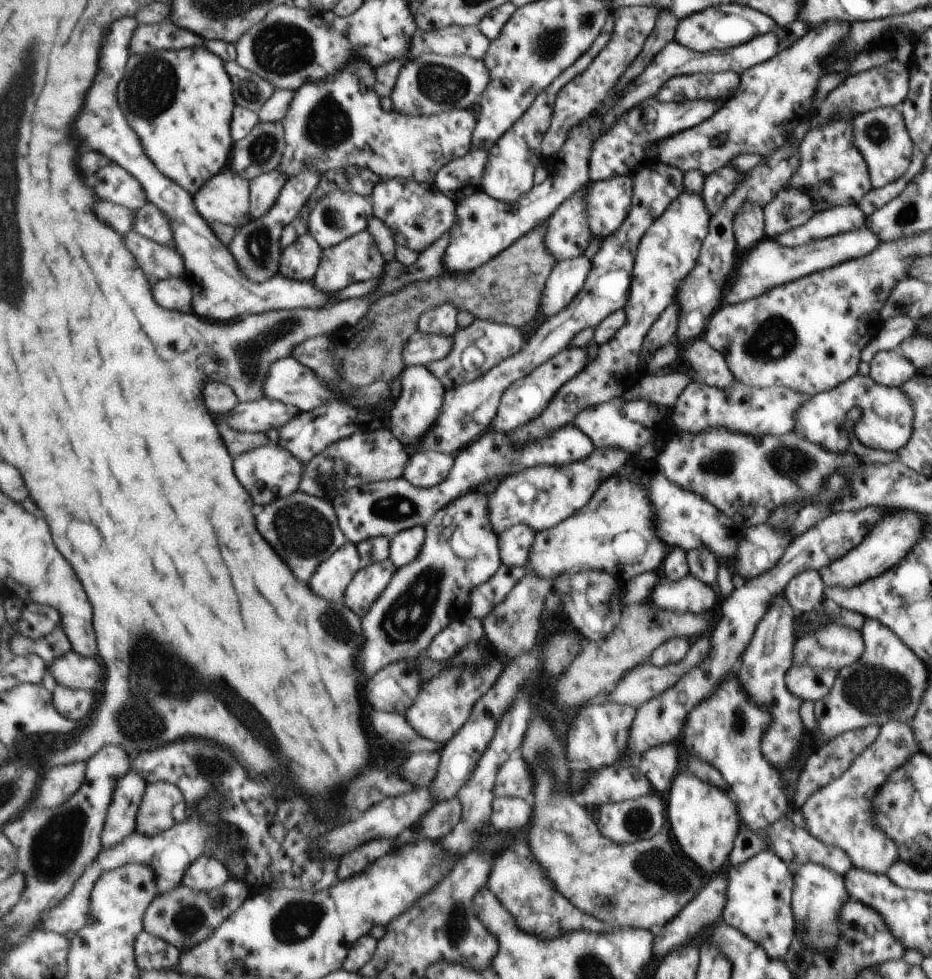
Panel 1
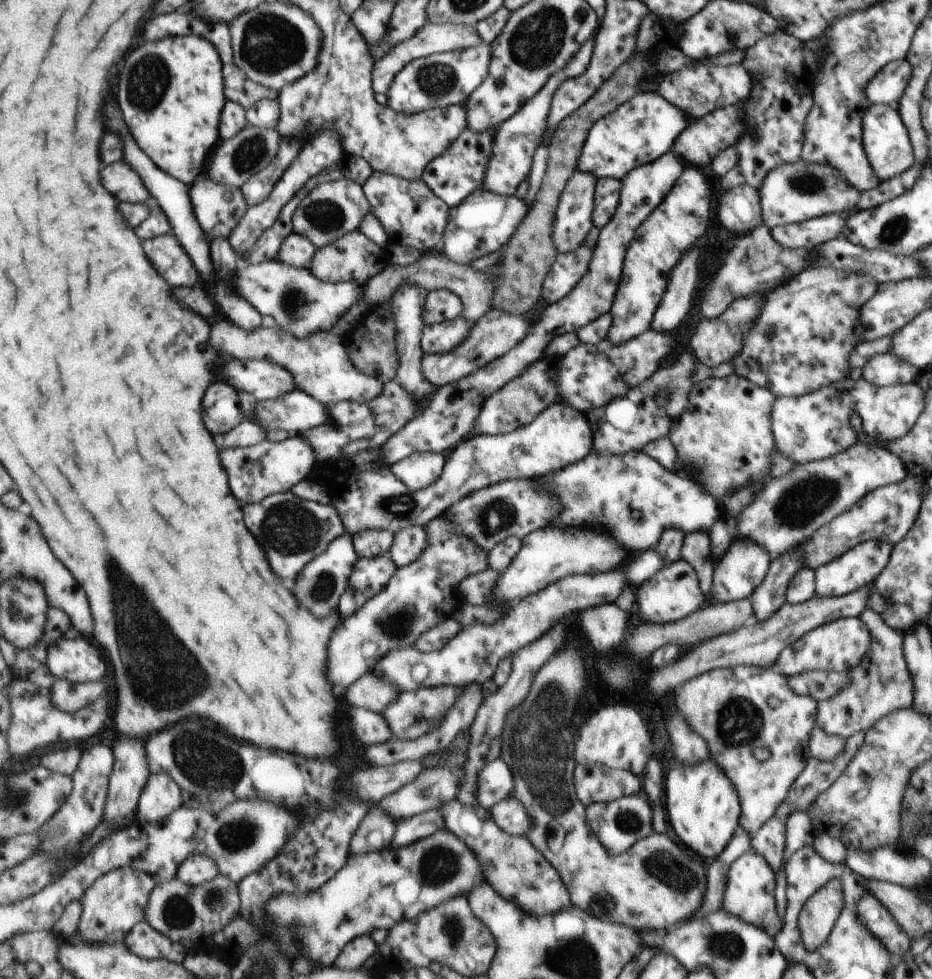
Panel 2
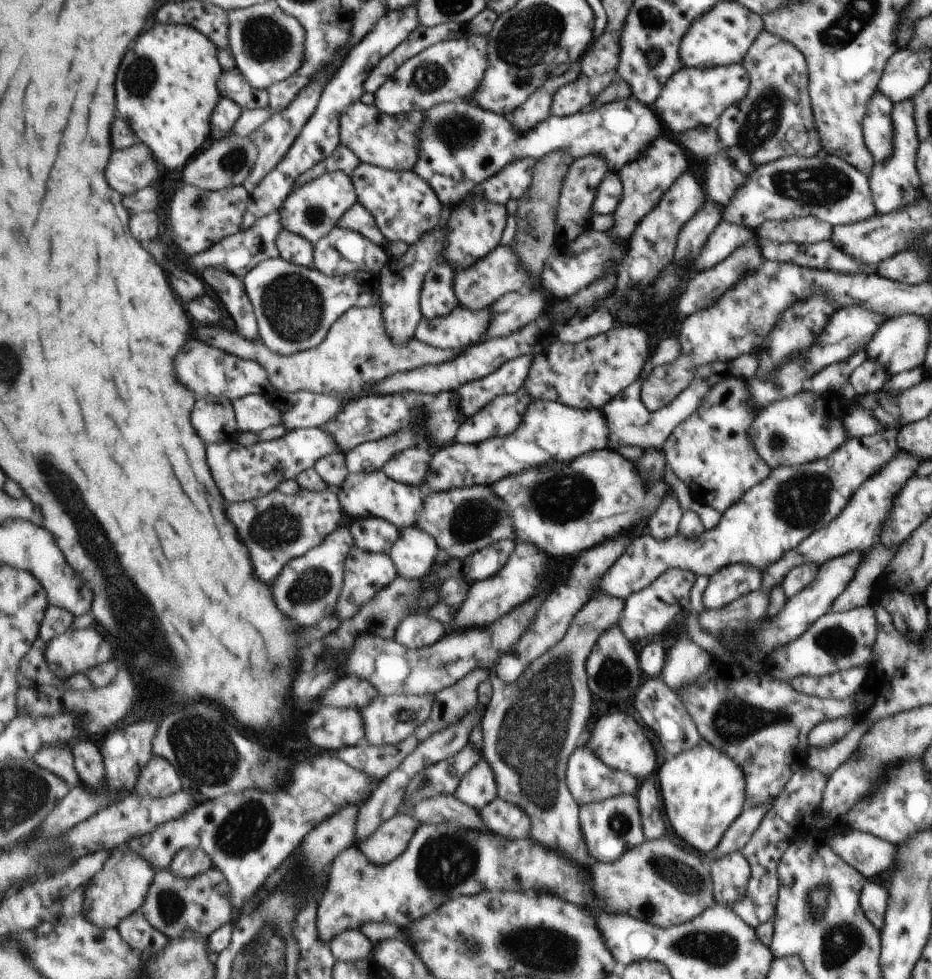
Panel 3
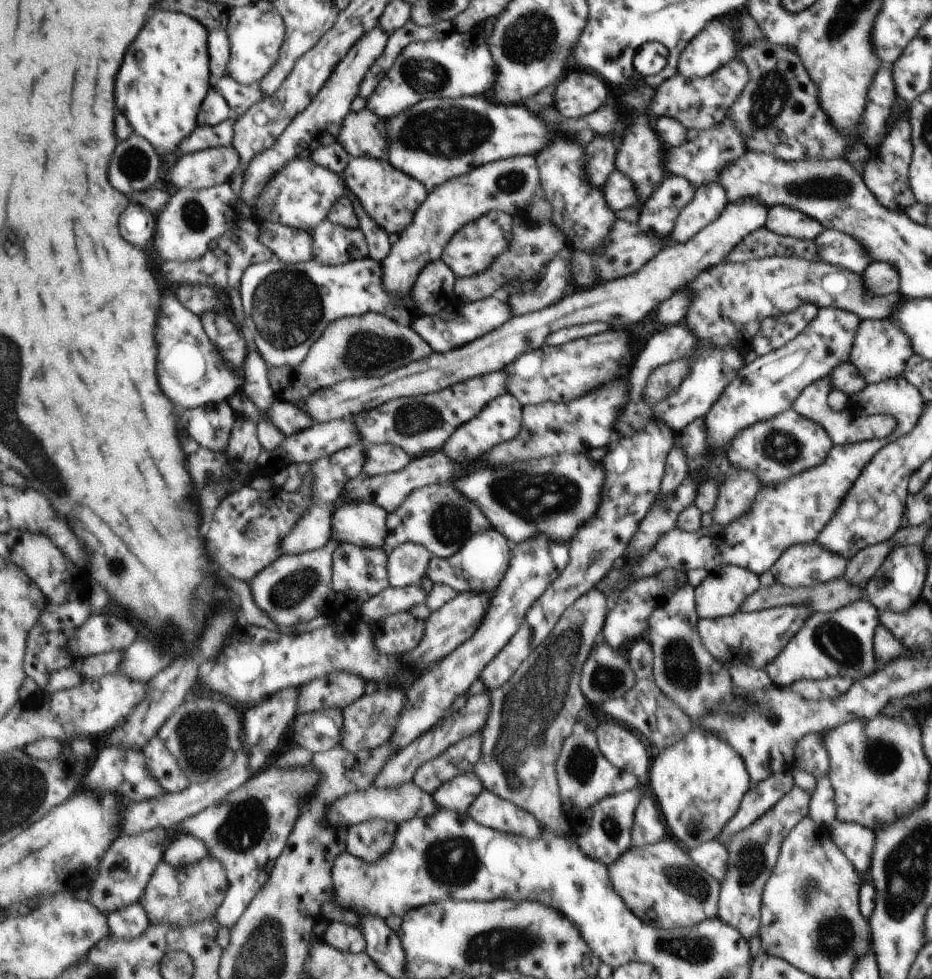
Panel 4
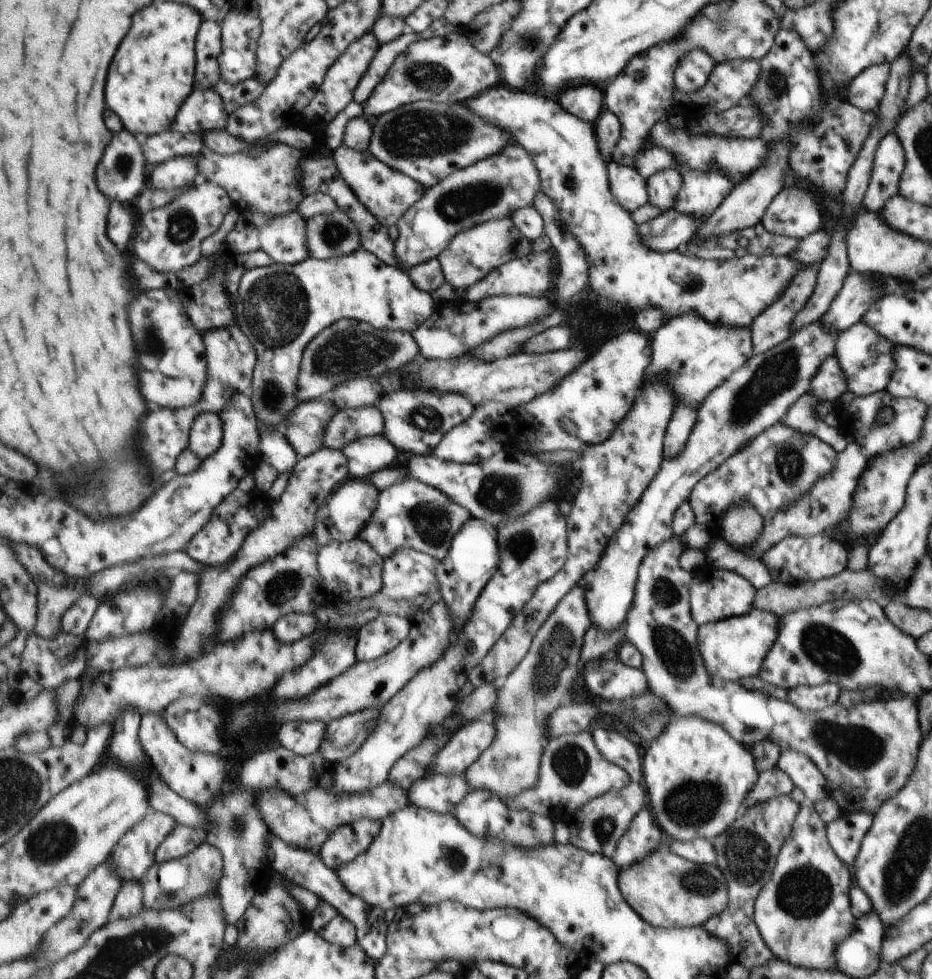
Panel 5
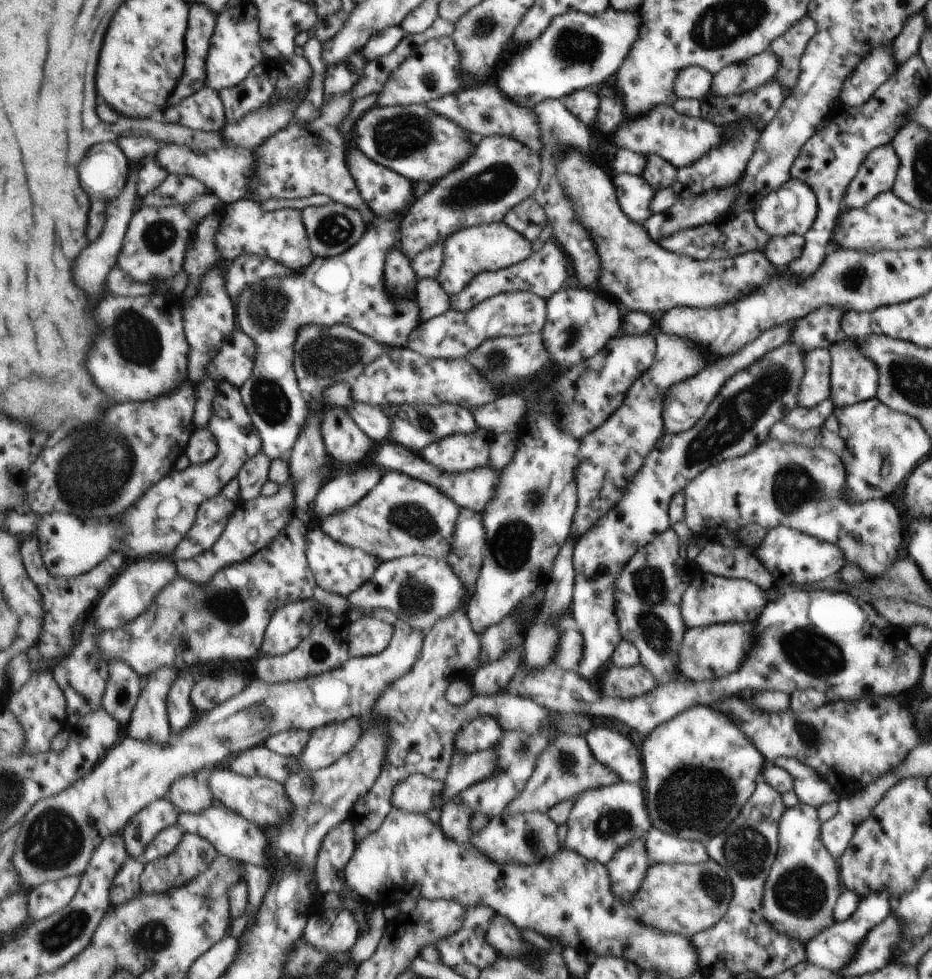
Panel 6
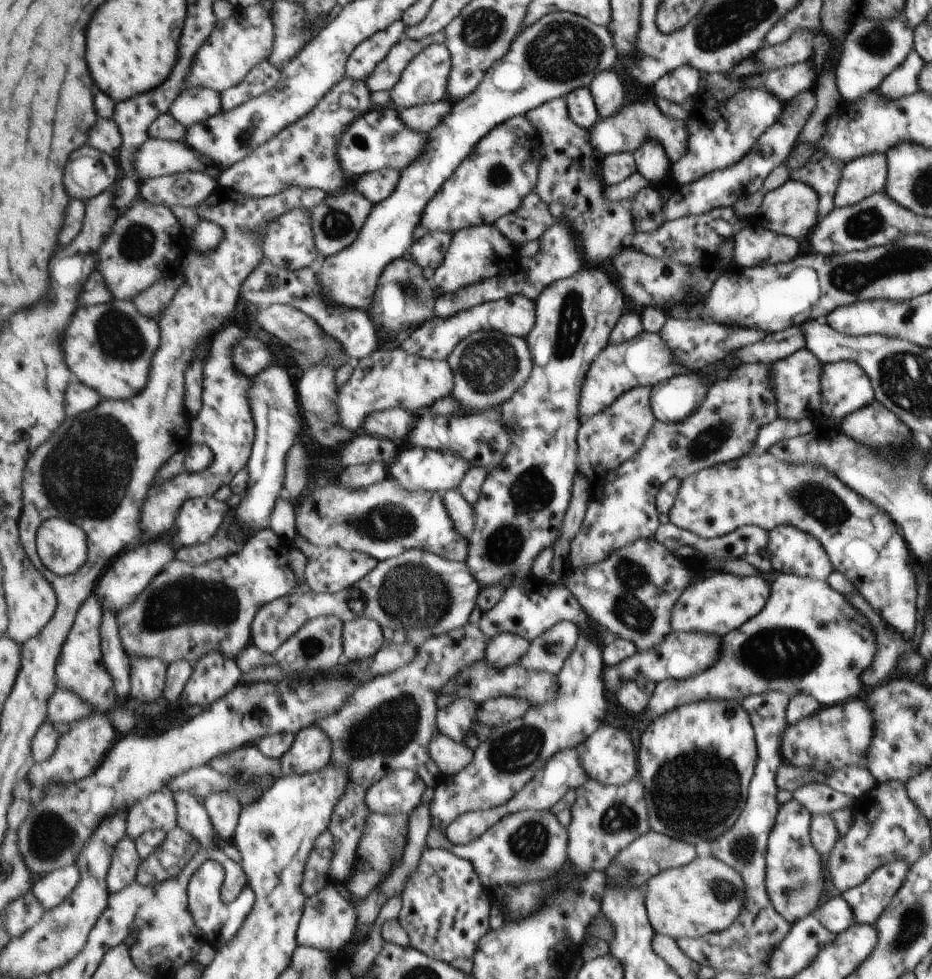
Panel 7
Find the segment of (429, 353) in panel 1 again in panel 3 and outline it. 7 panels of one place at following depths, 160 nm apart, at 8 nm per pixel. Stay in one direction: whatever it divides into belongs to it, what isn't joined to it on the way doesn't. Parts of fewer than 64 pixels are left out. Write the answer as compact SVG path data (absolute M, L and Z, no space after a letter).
M461 304L440 319L424 318L417 327L416 338L440 349L457 349L484 340L492 322L492 308L474 311Z

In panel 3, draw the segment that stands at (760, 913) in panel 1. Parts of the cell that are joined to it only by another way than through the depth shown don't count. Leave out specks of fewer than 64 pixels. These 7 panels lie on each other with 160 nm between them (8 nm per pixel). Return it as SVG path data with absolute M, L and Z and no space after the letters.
M731 853L707 864L711 868L712 892L715 902L734 904L746 893L752 869L748 860L739 853Z

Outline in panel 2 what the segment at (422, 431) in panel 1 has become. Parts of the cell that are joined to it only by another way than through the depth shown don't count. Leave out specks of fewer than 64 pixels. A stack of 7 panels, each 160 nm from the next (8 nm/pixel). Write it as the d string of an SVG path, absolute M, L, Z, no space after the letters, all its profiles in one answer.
M406 285L400 289L389 301L394 308L394 322L398 335L396 341L398 352L400 353L400 367L398 368L397 381L400 385L417 401L429 402L432 396L437 392L437 387L427 378L422 367L425 352L422 348L422 335L426 322L424 321L425 303L428 299L428 292L421 286Z

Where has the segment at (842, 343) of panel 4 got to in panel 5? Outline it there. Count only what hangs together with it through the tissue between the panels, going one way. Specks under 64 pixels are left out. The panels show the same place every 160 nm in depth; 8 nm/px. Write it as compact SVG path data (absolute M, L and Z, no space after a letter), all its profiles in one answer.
M819 319L814 320L763 354L752 355L705 398L696 410L696 421L682 452L660 464L656 478L628 512L598 567L581 579L579 586L586 592L595 627L618 631L635 598L636 578L644 556L673 536L671 523L675 509L687 500L692 488L708 472L715 471L760 432L781 422L796 400L810 390L820 364L828 356L835 355L837 339L838 333L829 331Z

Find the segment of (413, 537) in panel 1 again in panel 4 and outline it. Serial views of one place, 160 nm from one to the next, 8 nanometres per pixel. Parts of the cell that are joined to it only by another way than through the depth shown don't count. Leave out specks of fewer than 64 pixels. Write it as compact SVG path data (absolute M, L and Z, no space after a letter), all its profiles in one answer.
M405 543L388 555L388 571L391 586L419 585L427 577L432 552L422 544Z

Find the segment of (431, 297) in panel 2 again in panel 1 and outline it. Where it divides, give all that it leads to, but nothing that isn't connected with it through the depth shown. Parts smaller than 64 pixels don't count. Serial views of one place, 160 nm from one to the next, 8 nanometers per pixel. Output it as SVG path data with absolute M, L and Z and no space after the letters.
M451 303L432 308L421 315L418 331L434 335L455 337L460 325L460 310Z

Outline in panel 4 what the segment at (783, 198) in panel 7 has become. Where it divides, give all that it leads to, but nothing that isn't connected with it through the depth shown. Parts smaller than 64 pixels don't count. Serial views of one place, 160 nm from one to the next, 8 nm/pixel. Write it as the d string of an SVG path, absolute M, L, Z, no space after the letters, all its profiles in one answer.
M779 206L769 207L764 227L775 234L799 240L815 240L825 228L812 217L797 209Z

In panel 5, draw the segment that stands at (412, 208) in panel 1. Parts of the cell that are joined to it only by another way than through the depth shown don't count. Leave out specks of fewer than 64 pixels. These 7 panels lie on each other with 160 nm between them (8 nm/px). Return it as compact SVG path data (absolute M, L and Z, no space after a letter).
M343 145L333 152L333 158L343 178L357 193L359 200L386 227L397 226L401 218L425 194L426 188L421 183L407 176L404 172L391 168L379 160L369 149L358 151Z

